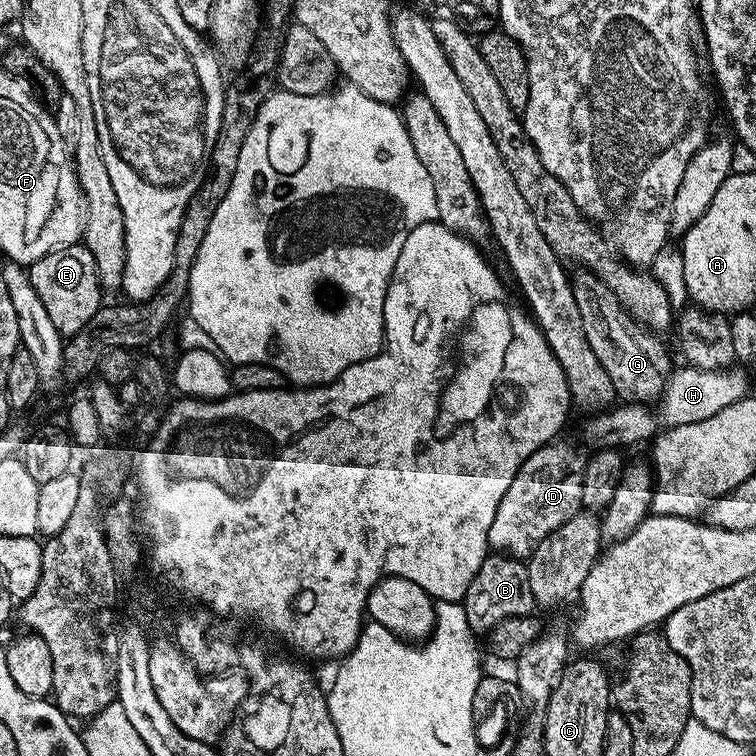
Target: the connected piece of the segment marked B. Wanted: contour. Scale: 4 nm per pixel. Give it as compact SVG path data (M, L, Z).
M489 554L478 566L478 574L474 574L474 582L470 582L470 590L466 590L462 607L466 610L466 622L473 633L488 634L503 619L515 616L531 616L538 605L534 598L534 590L530 590L530 574L528 565L523 559L503 554Z

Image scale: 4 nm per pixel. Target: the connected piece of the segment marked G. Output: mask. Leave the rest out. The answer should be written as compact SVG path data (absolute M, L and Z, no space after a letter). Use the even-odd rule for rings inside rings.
M580 270L577 276L571 277L572 293L578 302L578 310L582 310L582 322L586 326L586 338L590 341L590 347L594 349L594 355L598 362L602 362L602 370L610 374L610 382L614 386L617 397L624 402L651 402L661 395L668 380L668 375L674 368L674 363L657 333L647 329L638 323L632 315L618 302L616 295L610 291L593 272Z

